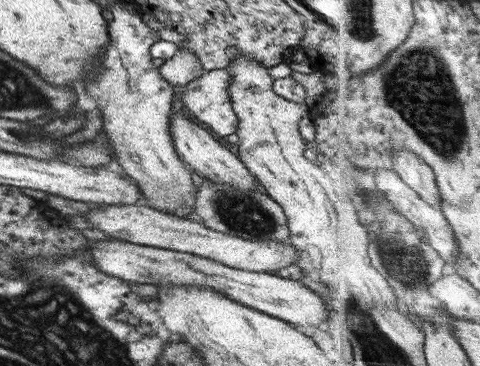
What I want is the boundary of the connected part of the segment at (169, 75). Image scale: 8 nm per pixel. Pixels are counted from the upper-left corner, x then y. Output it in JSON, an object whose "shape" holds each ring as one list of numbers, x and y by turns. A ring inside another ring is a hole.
{"shape":[[179,48,174,56,164,60,158,71,160,77,163,77,170,86,184,88,204,70,194,54]]}

